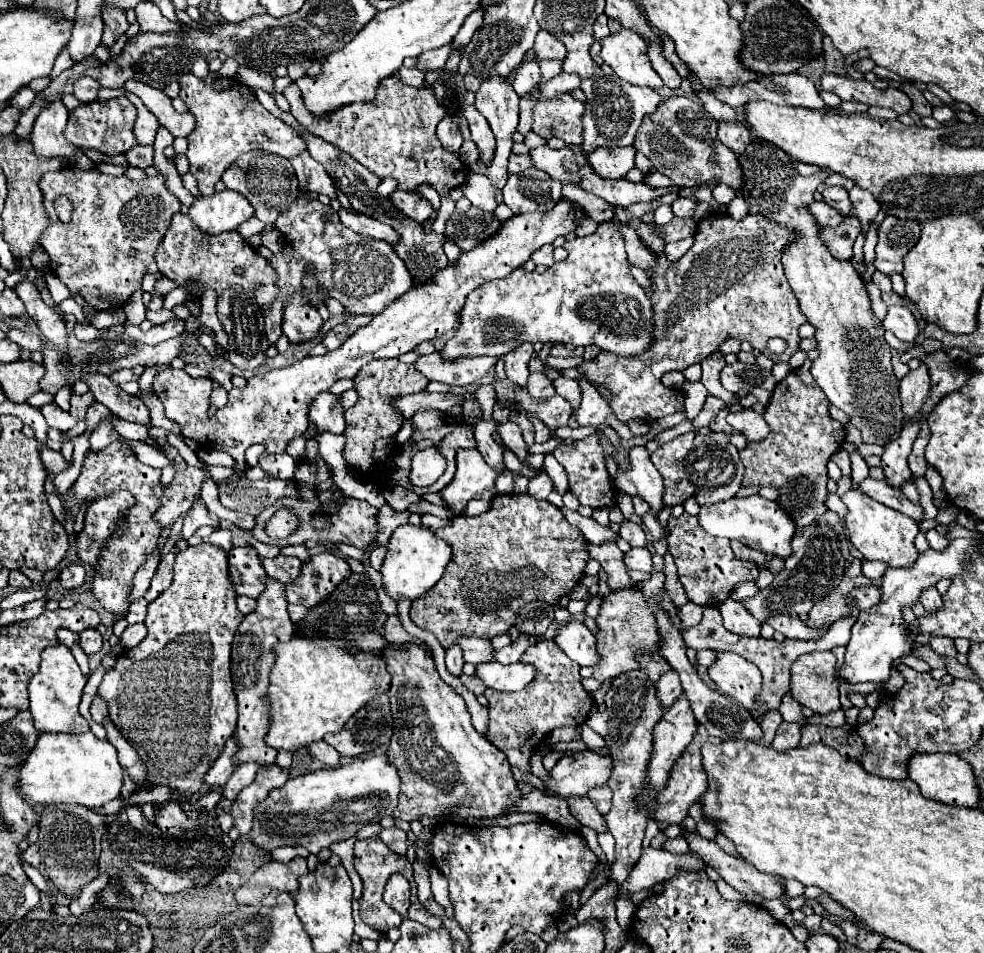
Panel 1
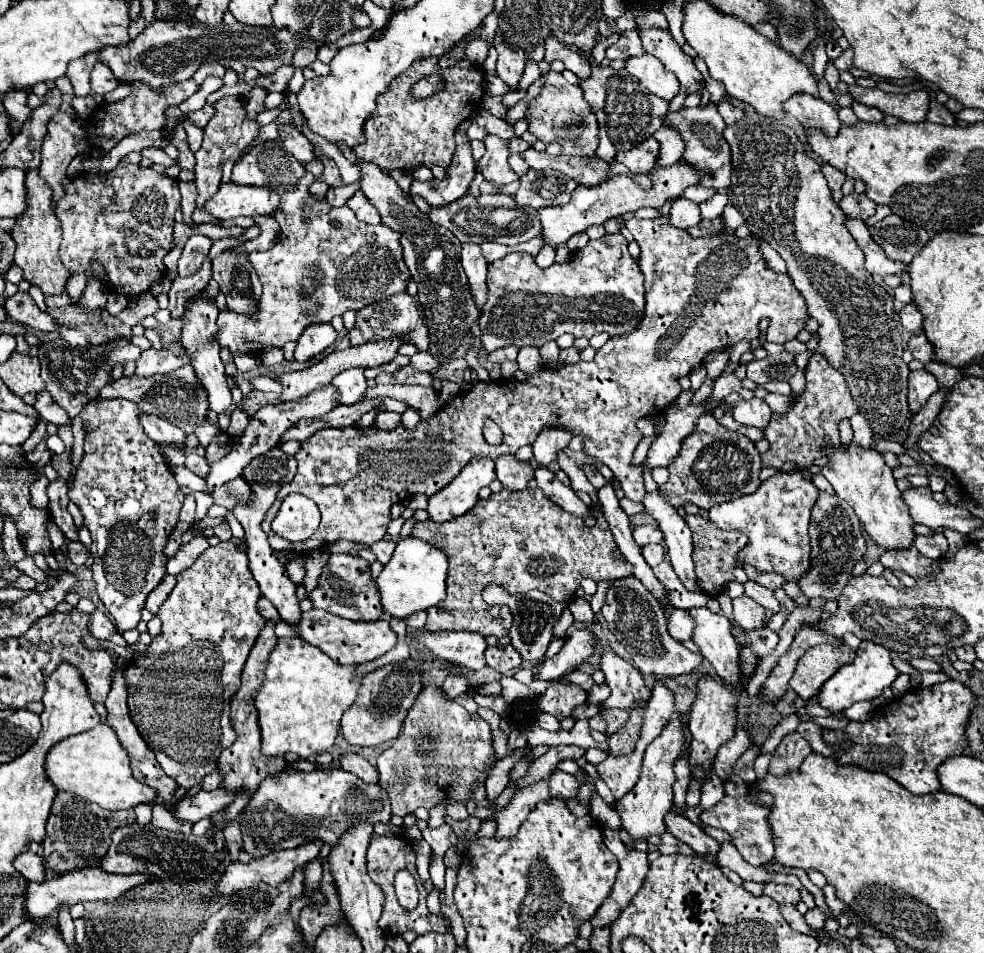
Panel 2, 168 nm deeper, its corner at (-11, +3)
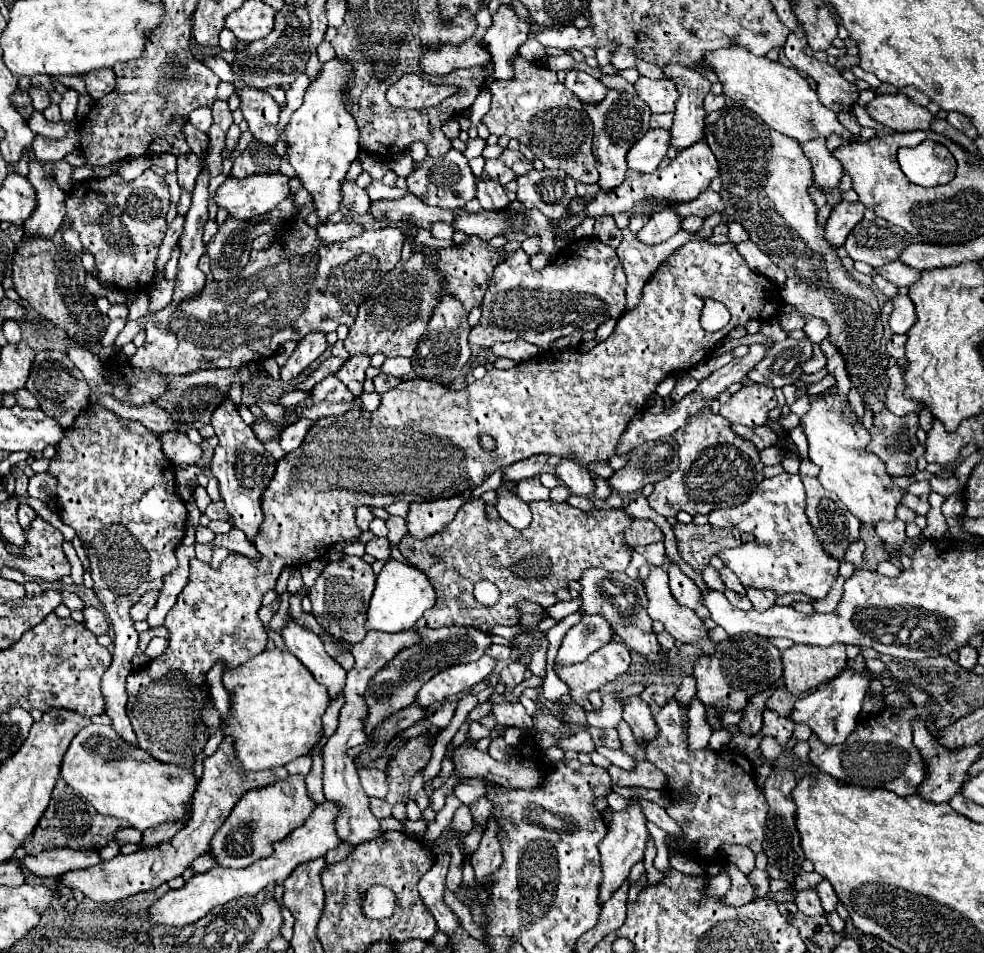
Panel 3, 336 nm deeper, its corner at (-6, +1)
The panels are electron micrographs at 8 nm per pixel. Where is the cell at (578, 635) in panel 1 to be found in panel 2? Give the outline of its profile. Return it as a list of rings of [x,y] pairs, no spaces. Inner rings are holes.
[[[607,650],[601,658],[601,670],[611,689],[610,696],[602,702],[606,708],[637,710],[647,706],[651,690],[645,686],[641,672],[633,664],[621,660],[613,650]]]

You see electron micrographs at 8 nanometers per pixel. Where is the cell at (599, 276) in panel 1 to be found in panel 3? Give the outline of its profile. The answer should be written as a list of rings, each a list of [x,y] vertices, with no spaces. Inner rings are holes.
[[[580,238],[580,240],[574,240],[574,242],[570,242],[564,250],[560,250],[558,252],[558,256],[556,256],[556,260],[554,262],[550,262],[548,266],[544,266],[542,270],[534,270],[532,266],[530,266],[530,262],[528,262],[528,254],[522,250],[522,248],[518,248],[514,254],[510,254],[510,256],[506,256],[498,266],[496,266],[496,270],[494,270],[494,274],[492,274],[492,280],[490,280],[490,284],[488,284],[488,292],[484,294],[484,300],[482,300],[482,318],[480,318],[480,322],[472,328],[472,332],[470,332],[470,344],[474,344],[474,346],[482,346],[482,348],[492,348],[494,344],[498,344],[498,342],[512,342],[512,340],[526,340],[526,342],[530,342],[530,344],[536,344],[536,346],[540,346],[540,348],[548,348],[556,338],[560,338],[560,336],[568,336],[568,334],[572,334],[576,328],[578,330],[596,330],[602,322],[606,322],[606,320],[620,320],[620,316],[624,314],[624,310],[626,310],[626,274],[624,274],[624,268],[622,268],[622,264],[620,264],[620,260],[618,260],[618,254],[616,254],[616,250],[612,248],[612,246],[606,246],[606,244],[602,244],[598,238]]]

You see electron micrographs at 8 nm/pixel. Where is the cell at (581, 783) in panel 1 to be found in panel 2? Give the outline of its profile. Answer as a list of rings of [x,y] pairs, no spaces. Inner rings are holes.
[[[549,778],[527,786],[525,790],[519,790],[513,796],[513,800],[509,802],[509,806],[505,806],[497,812],[497,816],[495,816],[495,822],[497,822],[495,838],[497,840],[515,838],[521,822],[527,818],[527,814],[533,810],[533,806],[537,806],[537,802],[541,802],[545,798],[551,798],[547,792],[547,782],[549,782]]]

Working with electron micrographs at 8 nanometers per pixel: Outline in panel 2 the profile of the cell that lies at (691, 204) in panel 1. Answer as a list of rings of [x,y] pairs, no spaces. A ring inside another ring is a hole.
[[[681,198],[681,202],[673,202],[669,212],[669,222],[681,230],[697,226],[701,222],[699,206],[687,198]]]

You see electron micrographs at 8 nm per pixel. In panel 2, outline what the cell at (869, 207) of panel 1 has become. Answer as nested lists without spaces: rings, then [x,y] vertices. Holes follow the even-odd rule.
[[[849,194],[843,196],[843,200],[839,202],[841,210],[845,212],[847,218],[859,218],[859,220],[867,220],[875,214],[875,202],[871,202],[865,194]]]

